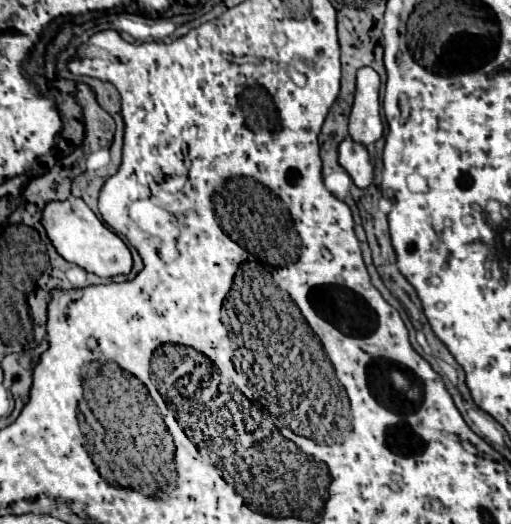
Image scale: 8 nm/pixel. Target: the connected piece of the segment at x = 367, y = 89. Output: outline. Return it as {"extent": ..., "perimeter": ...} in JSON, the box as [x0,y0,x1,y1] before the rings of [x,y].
{"extent":[349,68,383,144],"perimeter":[[[373,68],[357,72],[357,92],[349,116],[349,136],[361,144],[373,144],[383,134],[379,112],[379,74]]]}

